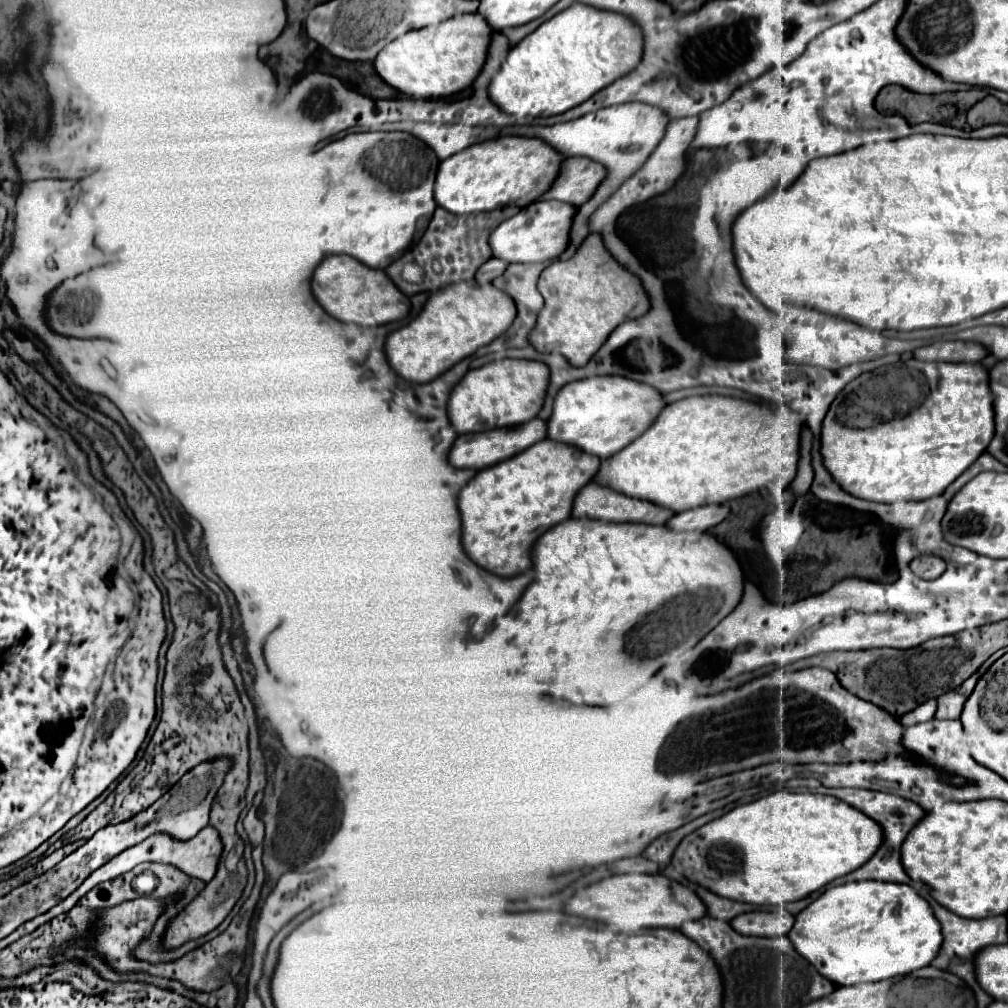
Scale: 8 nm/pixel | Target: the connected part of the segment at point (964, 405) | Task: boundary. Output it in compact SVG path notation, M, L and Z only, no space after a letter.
M897 361L853 379L835 397L821 425L819 453L835 483L849 495L873 501L925 501L947 489L989 445L993 409L989 373L977 363Z

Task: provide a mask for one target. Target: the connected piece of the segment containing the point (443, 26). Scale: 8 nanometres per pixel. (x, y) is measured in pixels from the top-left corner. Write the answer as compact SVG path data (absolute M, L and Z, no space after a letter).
M477 13L451 17L439 25L409 31L391 41L375 57L375 73L395 91L413 99L439 99L463 91L481 71L491 39L491 27Z

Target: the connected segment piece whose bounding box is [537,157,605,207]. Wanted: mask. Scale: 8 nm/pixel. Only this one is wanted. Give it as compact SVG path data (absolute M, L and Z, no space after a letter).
M569 157L561 163L553 185L537 201L563 201L579 207L593 195L603 177L603 165L585 157Z

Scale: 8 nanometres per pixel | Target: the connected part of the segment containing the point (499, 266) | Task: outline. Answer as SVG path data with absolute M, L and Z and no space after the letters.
M489 259L487 263L483 263L483 265L477 269L475 279L477 279L477 283L489 283L489 281L493 281L495 277L499 277L499 275L505 271L505 267L507 267L505 261L501 261L501 259Z

